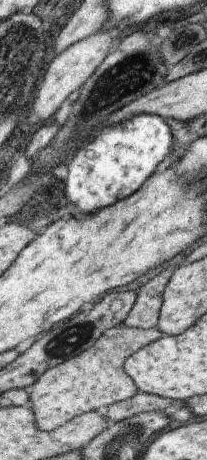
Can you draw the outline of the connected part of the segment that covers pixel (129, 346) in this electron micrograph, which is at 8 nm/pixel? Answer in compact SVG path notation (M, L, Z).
M119 323L101 333L89 349L43 371L26 390L27 407L33 412L36 427L49 431L66 424L75 416L100 411L112 403L128 400L137 389L131 378L123 371L123 360L162 335L156 327L142 330L126 328Z

